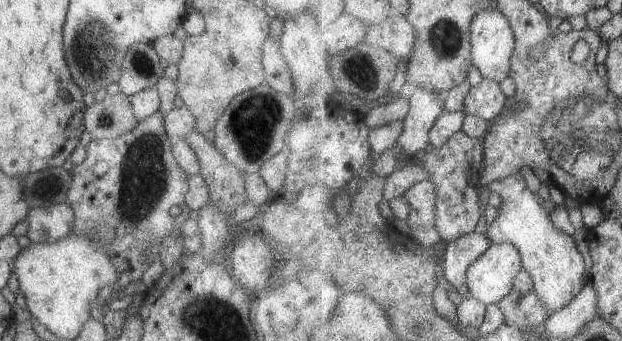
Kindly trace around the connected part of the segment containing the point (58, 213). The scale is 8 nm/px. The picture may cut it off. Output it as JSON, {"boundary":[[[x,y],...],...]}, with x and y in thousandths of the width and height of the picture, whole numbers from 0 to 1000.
{"boundary":[[[106,595],[56,607],[47,619],[43,692],[55,713],[85,710],[117,674],[121,619]]]}

